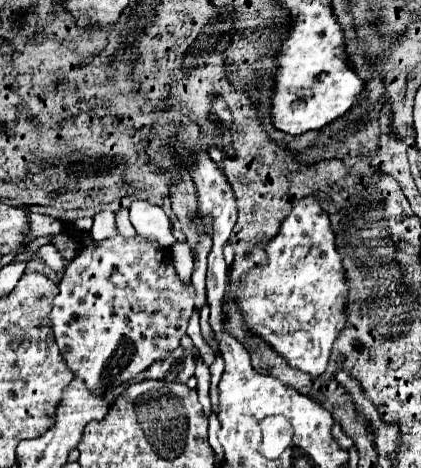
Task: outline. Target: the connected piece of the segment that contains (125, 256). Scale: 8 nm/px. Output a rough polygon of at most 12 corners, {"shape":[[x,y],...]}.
{"shape":[[141,236],[95,242],[51,310],[99,396],[179,348],[195,292]]}

